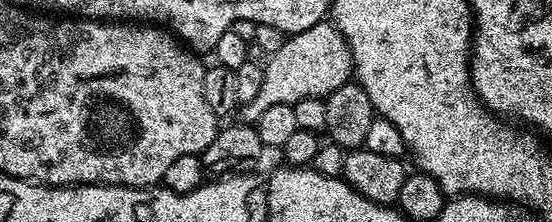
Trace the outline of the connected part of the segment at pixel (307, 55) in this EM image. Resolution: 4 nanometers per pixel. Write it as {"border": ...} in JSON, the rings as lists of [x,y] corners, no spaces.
{"border":[[[324,21],[296,35],[288,35],[284,38],[281,49],[269,55],[268,63],[263,66],[263,80],[257,97],[242,104],[242,122],[253,125],[261,113],[267,112],[272,105],[293,105],[305,97],[323,99],[331,95],[333,89],[341,89],[341,85],[348,83],[352,75],[351,50],[334,23]]]}

